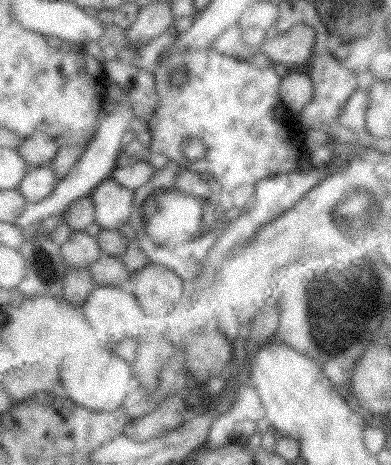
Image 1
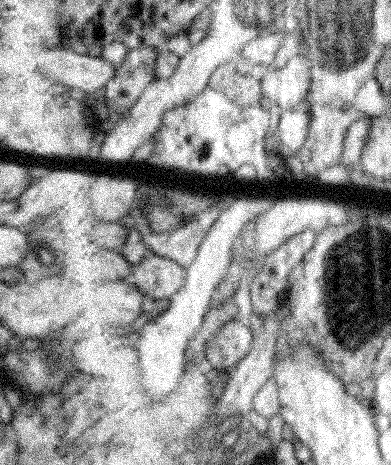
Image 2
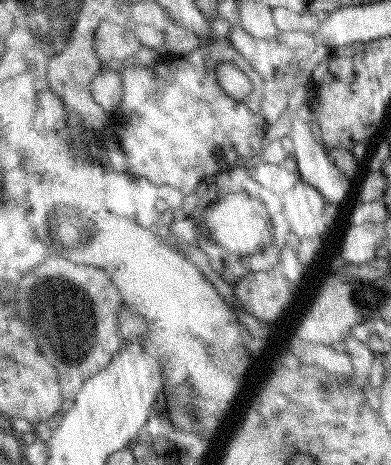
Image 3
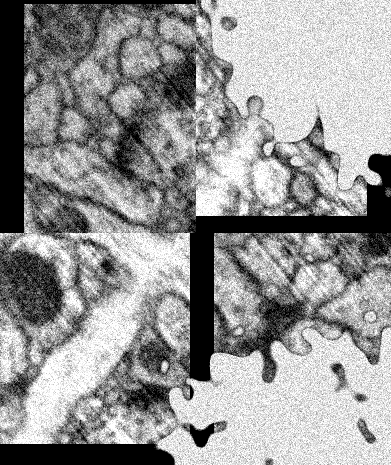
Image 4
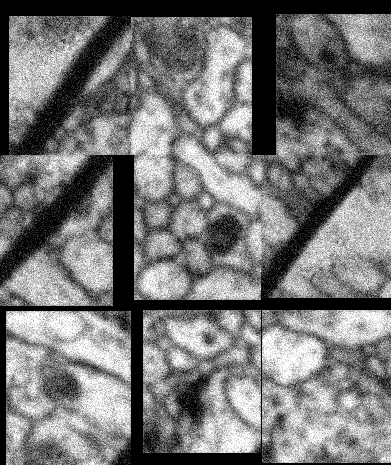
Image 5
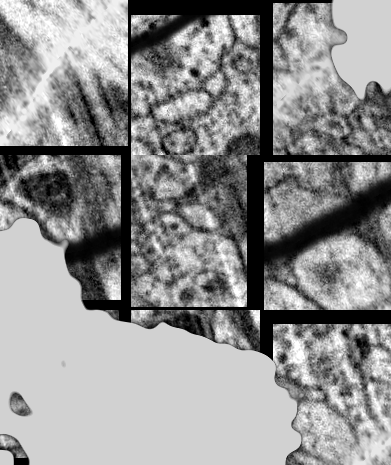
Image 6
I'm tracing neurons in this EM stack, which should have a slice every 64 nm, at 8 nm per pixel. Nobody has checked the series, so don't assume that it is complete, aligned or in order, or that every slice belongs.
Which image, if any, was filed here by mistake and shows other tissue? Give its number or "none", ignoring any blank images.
6

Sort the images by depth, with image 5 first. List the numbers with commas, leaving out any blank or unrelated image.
5, 4, 3, 1, 2

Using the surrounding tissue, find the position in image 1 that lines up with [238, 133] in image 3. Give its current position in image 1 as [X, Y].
[173, 128]

